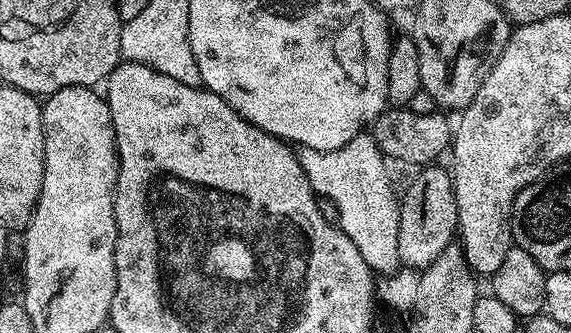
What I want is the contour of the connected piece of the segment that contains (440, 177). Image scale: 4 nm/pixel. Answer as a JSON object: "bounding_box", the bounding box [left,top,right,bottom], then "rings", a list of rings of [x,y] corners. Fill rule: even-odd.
{"bounding_box":[400,164,458,272],"rings":[[[431,164],[419,169],[410,182],[410,187],[400,198],[400,260],[402,266],[411,266],[414,272],[421,272],[455,241],[458,234],[458,213],[456,212],[456,192],[454,179],[449,169],[441,170],[441,165]]]}

